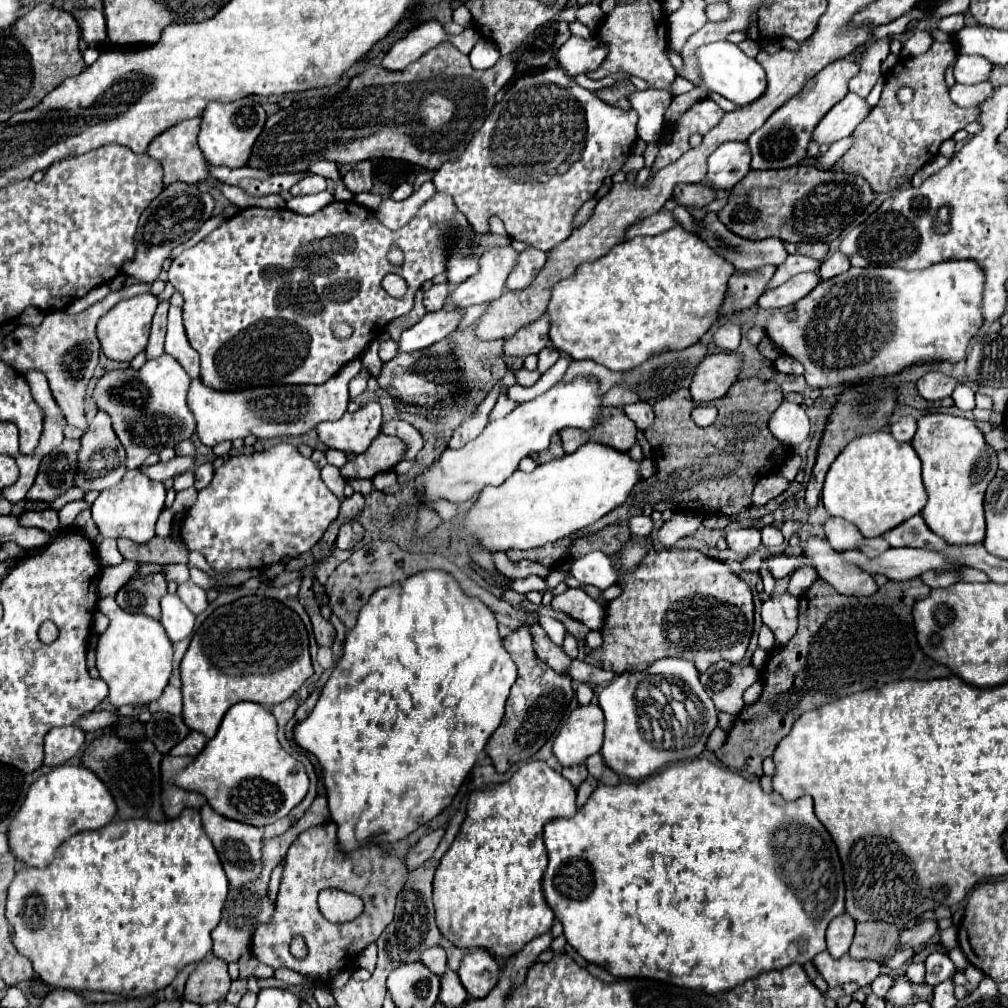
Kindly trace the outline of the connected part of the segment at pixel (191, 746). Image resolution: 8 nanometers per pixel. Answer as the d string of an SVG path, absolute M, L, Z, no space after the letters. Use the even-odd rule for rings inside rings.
M191 731L179 745L175 745L169 751L169 755L193 755L195 757L195 755L199 755L203 751L205 743L207 743L207 739L203 735L199 735L197 731Z

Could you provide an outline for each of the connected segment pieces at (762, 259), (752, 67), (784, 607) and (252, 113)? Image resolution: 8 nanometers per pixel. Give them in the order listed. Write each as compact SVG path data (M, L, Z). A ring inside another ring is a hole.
M707 213L701 221L699 237L707 241L707 245L719 253L725 255L725 259L737 267L737 271L749 271L759 269L763 265L779 265L787 257L785 245L781 239L763 239L763 241L747 241L743 237L733 235L713 213Z
M729 41L703 45L697 51L697 59L699 59L699 67L703 73L705 87L727 97L729 101L733 101L739 107L757 101L767 89L767 77L765 77L763 67L753 57L747 57L737 45L733 45Z
M783 593L767 599L761 617L775 635L775 649L787 645L797 631L797 597Z
M251 97L233 101L233 103L219 103L211 101L201 115L201 133L199 133L199 147L205 153L211 165L225 165L225 167L243 167L249 161L251 147L257 141L259 133L265 125L265 109L253 101Z

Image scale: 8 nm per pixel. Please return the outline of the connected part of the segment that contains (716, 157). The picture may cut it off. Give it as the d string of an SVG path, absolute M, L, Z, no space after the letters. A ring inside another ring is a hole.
M745 141L723 143L709 157L709 171L705 181L717 189L731 189L749 173L749 163L751 151Z

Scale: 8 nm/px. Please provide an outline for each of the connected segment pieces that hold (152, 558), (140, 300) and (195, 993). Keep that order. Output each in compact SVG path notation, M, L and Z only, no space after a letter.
M153 537L145 545L137 545L129 539L117 539L119 551L125 559L137 561L137 563L159 563L159 565L171 565L171 563L187 563L187 547L181 539L173 537Z
M153 293L147 295L137 295L131 299L119 301L113 309L109 309L97 323L97 339L101 343L101 351L105 353L107 359L113 361L131 361L137 353L141 353L147 345L149 339L149 329L151 329L151 319L157 309L157 297Z
M213 957L211 961L201 961L197 971L187 979L183 997L199 1005L221 1003L229 993L229 985L231 979L227 973L227 963Z

